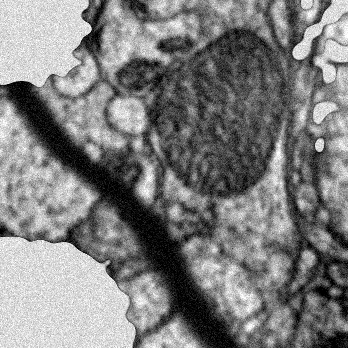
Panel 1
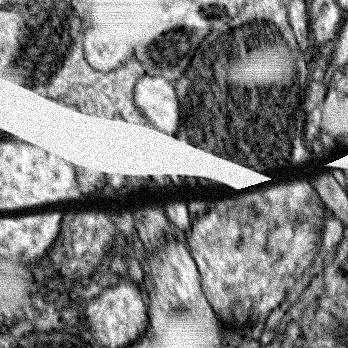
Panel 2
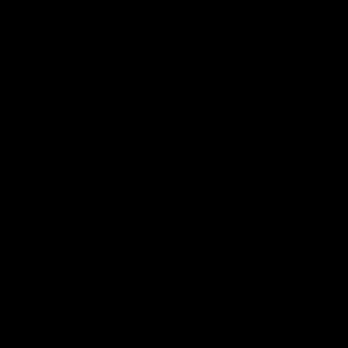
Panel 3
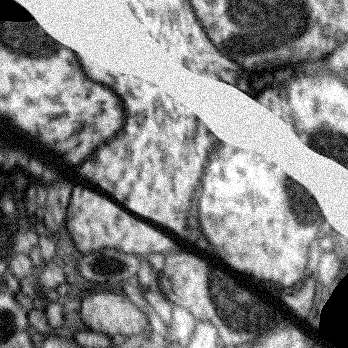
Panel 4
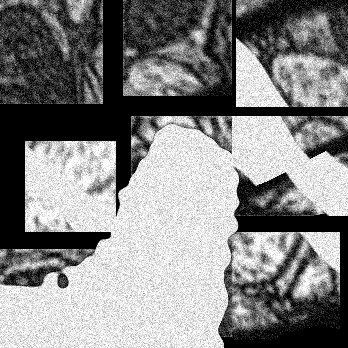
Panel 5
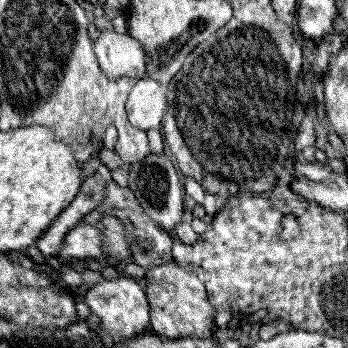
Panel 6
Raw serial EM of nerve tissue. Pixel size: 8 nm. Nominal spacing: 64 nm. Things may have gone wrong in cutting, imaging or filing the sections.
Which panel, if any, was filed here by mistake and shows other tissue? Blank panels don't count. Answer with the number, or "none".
4

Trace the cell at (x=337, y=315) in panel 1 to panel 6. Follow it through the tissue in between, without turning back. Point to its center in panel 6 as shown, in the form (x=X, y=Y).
(x=316, y=275)

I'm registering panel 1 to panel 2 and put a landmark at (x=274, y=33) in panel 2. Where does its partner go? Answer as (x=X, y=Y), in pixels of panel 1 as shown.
(x=248, y=40)

